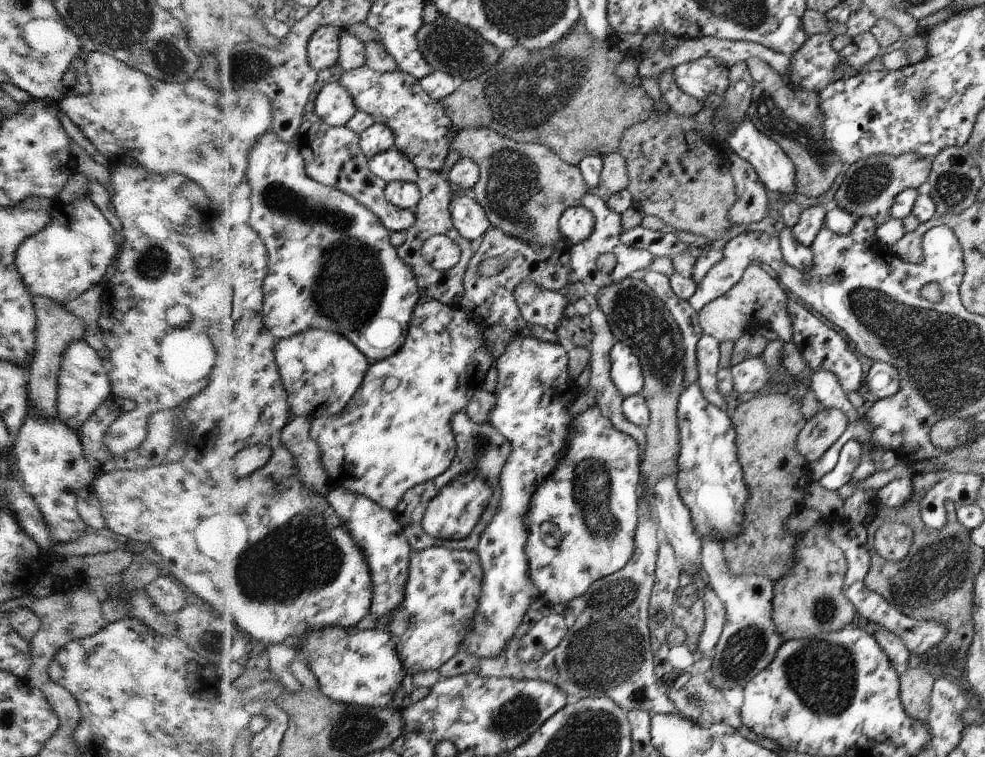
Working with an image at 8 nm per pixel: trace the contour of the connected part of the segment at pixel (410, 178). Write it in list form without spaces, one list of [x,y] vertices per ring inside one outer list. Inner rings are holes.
[[[390,149],[370,159],[370,168],[388,183],[394,181],[418,182],[418,167],[400,149]]]

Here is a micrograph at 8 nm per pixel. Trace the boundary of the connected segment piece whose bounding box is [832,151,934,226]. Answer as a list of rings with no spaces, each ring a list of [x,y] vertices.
[[[908,151],[904,155],[898,156],[872,155],[868,159],[860,159],[858,162],[852,163],[848,170],[846,170],[832,204],[846,209],[854,218],[856,216],[869,216],[877,222],[877,226],[886,223],[892,218],[890,210],[901,192],[908,189],[917,189],[919,186],[922,186],[923,182],[929,179],[932,172],[933,160],[934,158],[930,157],[919,157],[914,151]]]

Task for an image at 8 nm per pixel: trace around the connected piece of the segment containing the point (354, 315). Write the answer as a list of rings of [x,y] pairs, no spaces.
[[[268,131],[261,139],[257,140],[257,143],[254,143],[250,155],[249,175],[246,181],[248,181],[248,184],[254,190],[254,194],[252,195],[254,212],[252,212],[250,224],[262,234],[262,238],[266,240],[266,244],[270,248],[270,256],[272,256],[270,272],[268,278],[265,280],[266,306],[264,307],[264,316],[268,330],[272,331],[279,340],[286,337],[293,337],[315,328],[341,332],[348,336],[350,340],[353,340],[354,344],[357,344],[358,348],[361,348],[362,352],[365,352],[366,356],[369,356],[372,363],[389,359],[399,350],[402,350],[408,340],[413,316],[417,310],[418,303],[421,302],[423,294],[415,268],[399,255],[399,248],[395,248],[394,244],[392,244],[392,232],[384,224],[384,221],[371,208],[363,205],[356,197],[350,196],[342,189],[323,185],[314,180],[307,171],[307,162],[300,146],[282,140],[282,137],[278,136],[278,133],[272,131]]]

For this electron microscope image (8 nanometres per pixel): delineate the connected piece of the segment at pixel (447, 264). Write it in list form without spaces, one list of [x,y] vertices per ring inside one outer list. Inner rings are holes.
[[[434,235],[424,242],[423,255],[435,269],[447,271],[463,259],[463,248],[450,235]]]

